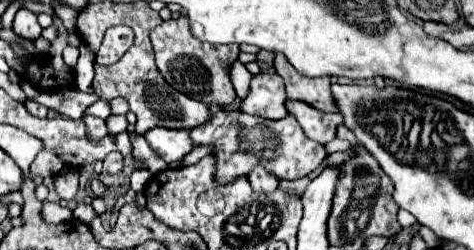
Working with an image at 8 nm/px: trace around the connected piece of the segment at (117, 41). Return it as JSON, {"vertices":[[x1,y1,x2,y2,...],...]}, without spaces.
{"vertices":[[117,25,107,29,105,39,95,55,95,63,97,65,113,65,117,63,125,51,133,45,133,31,125,25]]}

